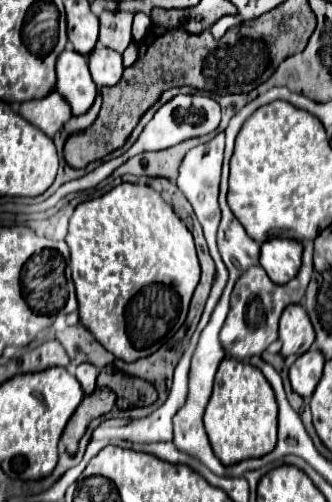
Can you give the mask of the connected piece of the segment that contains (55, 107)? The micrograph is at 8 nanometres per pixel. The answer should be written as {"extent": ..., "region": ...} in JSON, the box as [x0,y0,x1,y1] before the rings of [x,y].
{"extent":[19,92,71,138],"region":[[[51,92],[41,100],[29,100],[21,104],[19,114],[29,124],[45,132],[49,138],[53,138],[59,132],[59,128],[71,118],[71,108],[59,94]]]}

